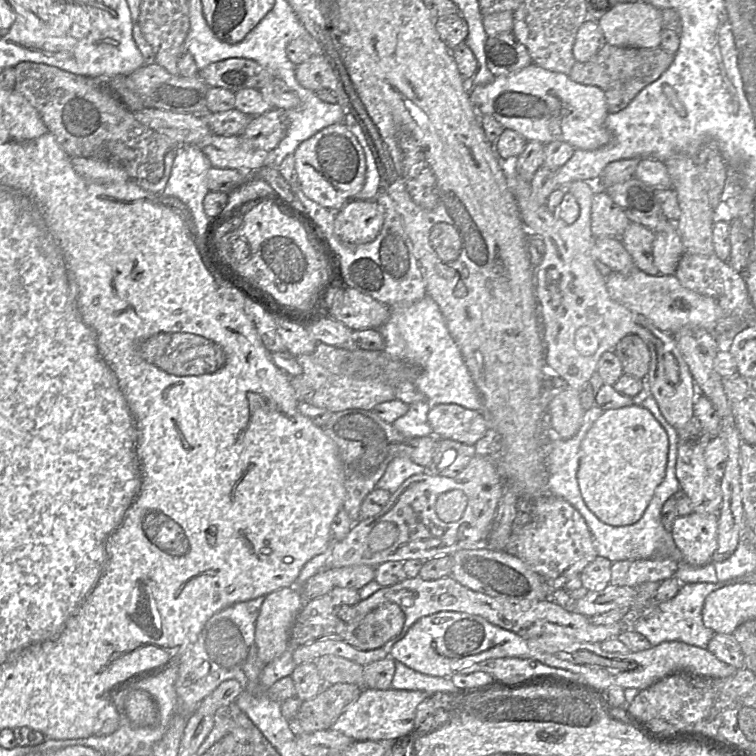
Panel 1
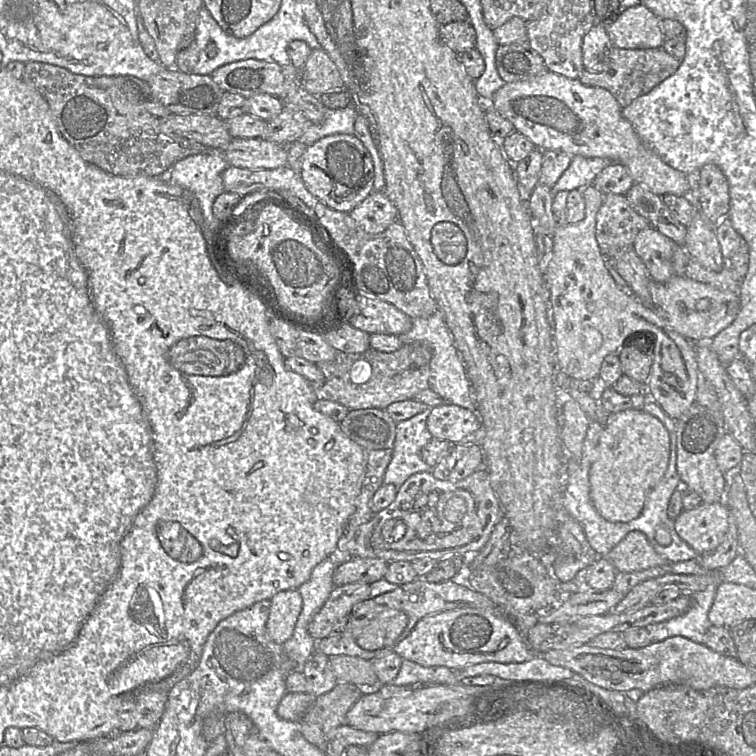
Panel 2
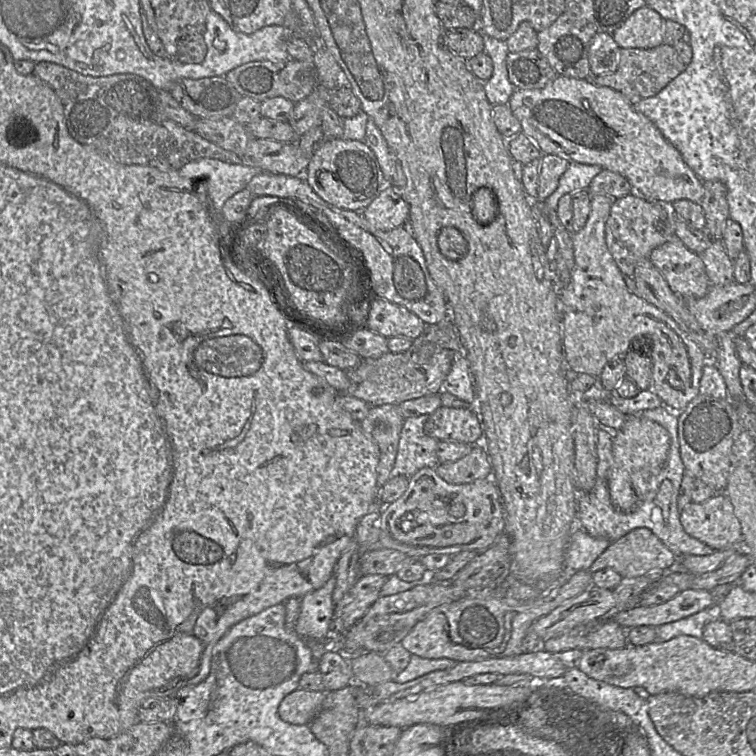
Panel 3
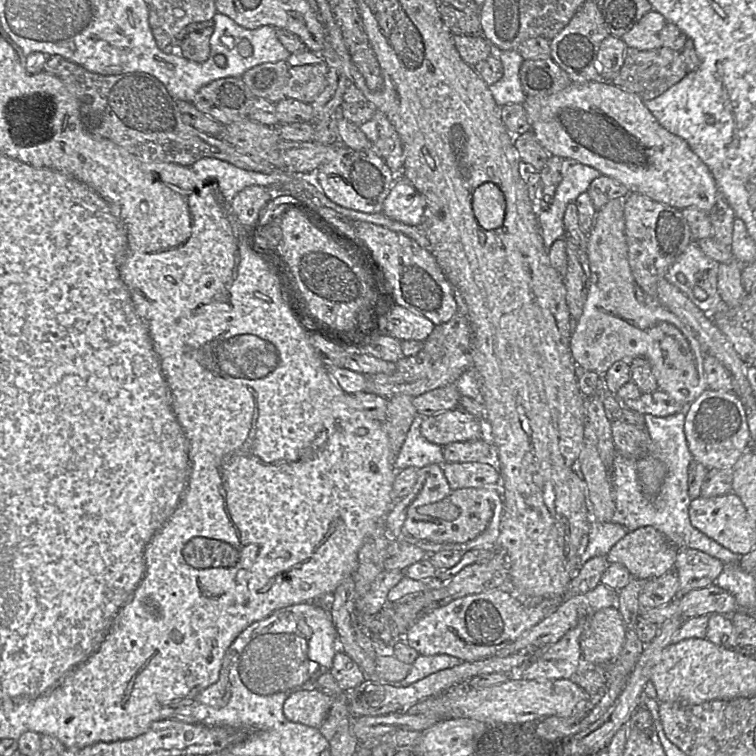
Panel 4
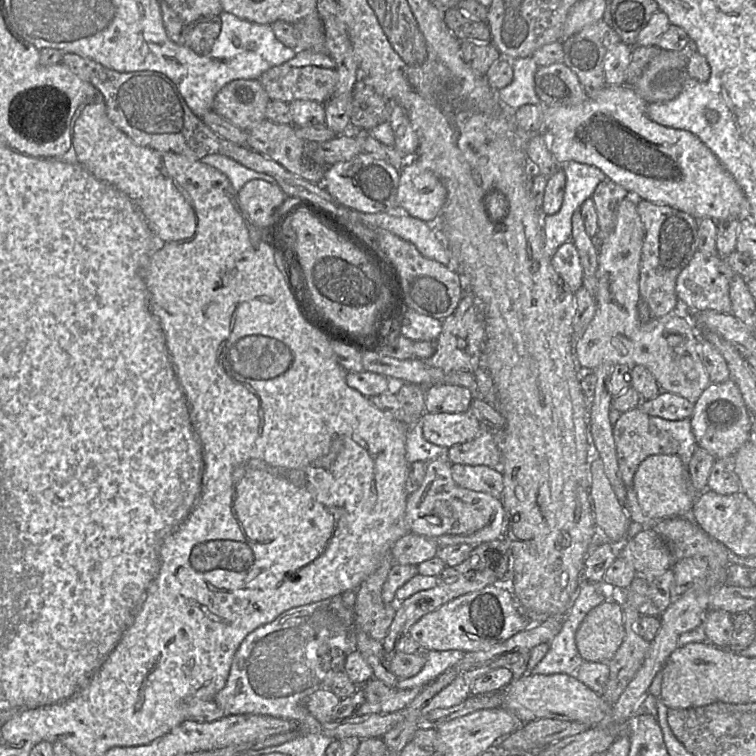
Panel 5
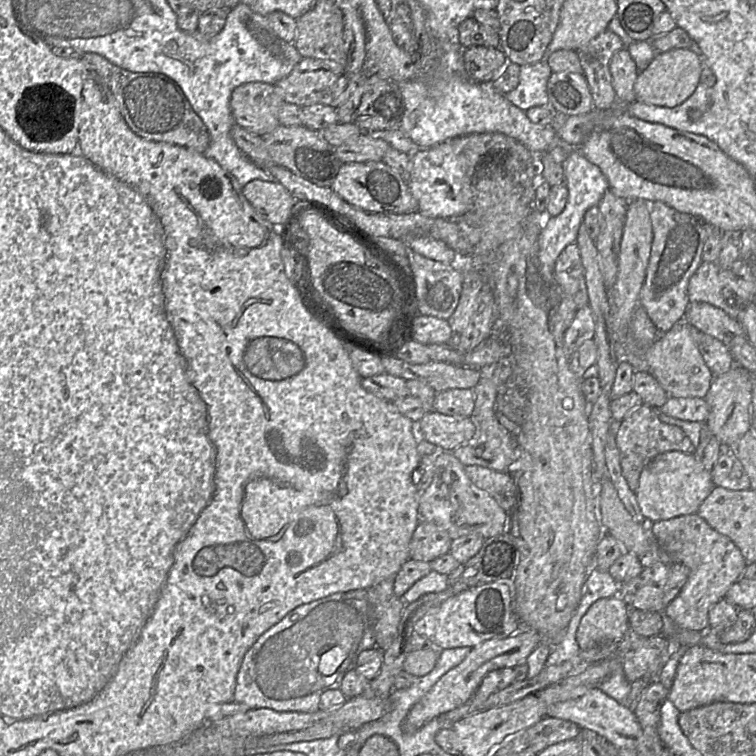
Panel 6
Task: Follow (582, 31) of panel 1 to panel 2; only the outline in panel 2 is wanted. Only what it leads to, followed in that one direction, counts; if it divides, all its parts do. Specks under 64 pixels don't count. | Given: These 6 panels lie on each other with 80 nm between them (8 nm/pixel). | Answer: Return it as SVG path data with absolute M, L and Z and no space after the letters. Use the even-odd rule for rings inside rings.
M594 24L584 36L582 42L582 58L584 69L592 72L607 70L609 55L613 44L606 29Z

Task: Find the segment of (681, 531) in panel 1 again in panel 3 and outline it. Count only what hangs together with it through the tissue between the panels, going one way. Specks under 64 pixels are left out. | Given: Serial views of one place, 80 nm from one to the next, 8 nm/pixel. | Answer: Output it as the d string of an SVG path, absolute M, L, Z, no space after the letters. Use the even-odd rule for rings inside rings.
M724 492L716 493L702 503L691 501L681 511L680 522L690 536L716 551L730 547L743 550L741 524Z

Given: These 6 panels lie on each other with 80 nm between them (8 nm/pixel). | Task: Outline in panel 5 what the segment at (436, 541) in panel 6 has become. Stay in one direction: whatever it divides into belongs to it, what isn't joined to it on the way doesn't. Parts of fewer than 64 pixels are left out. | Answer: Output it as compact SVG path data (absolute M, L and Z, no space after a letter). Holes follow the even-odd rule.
M408 533L395 542L390 553L394 564L417 566L436 557L439 549L435 539Z

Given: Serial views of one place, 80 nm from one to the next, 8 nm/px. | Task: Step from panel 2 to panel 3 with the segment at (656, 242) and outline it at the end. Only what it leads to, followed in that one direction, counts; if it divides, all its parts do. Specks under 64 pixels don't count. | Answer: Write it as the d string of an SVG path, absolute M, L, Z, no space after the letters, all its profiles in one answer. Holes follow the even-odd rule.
M678 237L655 248L649 261L661 271L670 288L684 299L702 298L711 286L700 254L686 247Z

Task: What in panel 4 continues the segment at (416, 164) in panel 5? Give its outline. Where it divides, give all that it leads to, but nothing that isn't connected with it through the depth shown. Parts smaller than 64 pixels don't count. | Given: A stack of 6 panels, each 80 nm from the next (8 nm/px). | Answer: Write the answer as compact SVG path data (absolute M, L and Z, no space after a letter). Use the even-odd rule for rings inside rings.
M406 178L396 179L384 201L382 213L387 217L411 226L422 223L426 199Z

